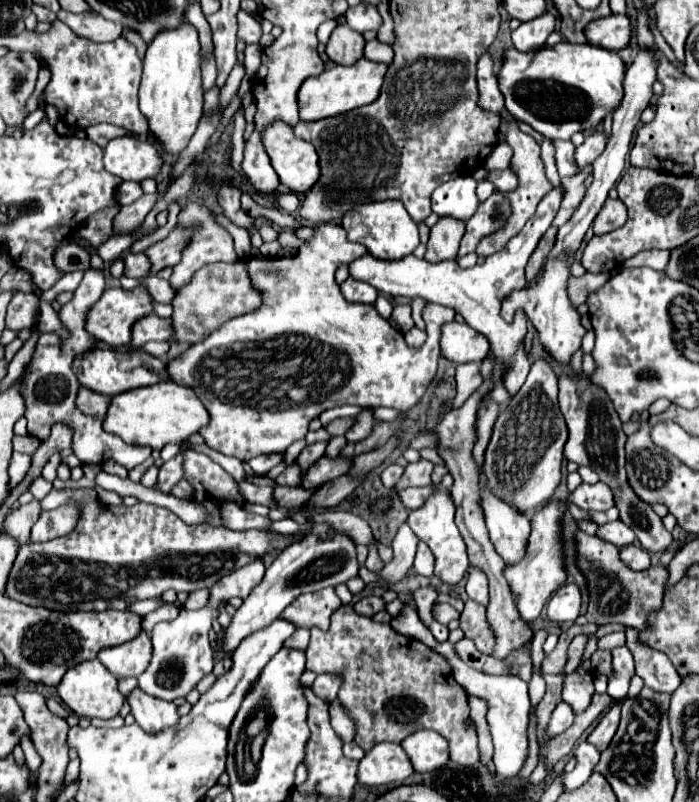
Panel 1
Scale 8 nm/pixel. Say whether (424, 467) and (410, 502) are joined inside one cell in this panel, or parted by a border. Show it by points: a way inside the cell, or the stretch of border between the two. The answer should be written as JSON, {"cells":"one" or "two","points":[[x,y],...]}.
{"cells":"two","points":[[395,490],[410,487],[425,487],[432,485]]}

